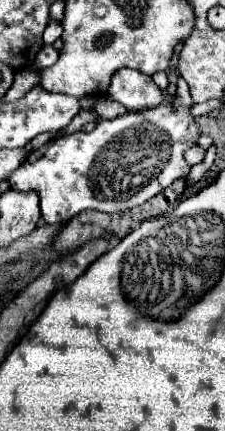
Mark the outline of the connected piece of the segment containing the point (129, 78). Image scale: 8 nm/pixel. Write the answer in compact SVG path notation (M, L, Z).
M119 69L111 79L107 95L125 105L129 111L153 109L163 101L163 91L155 85L155 81L135 69Z

